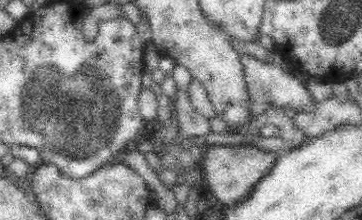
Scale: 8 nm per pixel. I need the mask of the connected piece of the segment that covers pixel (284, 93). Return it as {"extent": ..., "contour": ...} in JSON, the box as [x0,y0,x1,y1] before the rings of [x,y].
{"extent":[240,53,316,118],"contour":[[[240,53],[241,63],[243,64],[246,83],[250,91],[250,101],[252,101],[253,118],[269,106],[280,108],[292,108],[296,112],[309,111],[316,102],[308,94],[304,83],[296,79],[295,71],[283,63],[280,59],[263,62],[250,54]]]}

